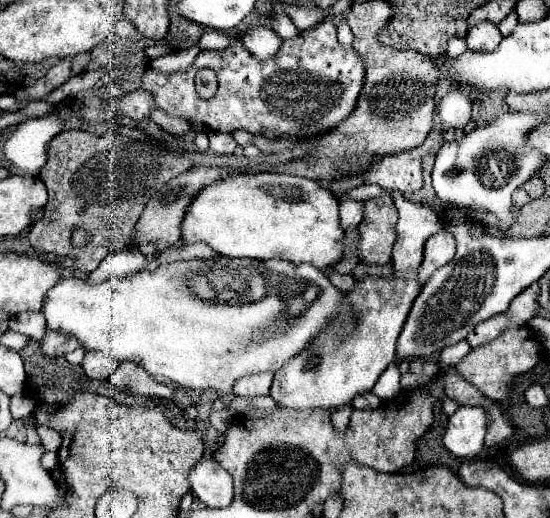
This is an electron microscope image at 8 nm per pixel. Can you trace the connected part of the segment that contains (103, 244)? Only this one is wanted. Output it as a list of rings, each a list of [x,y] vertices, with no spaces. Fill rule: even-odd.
[[[127,126],[105,136],[65,130],[49,142],[49,158],[39,172],[39,178],[47,186],[49,202],[43,208],[43,218],[29,230],[29,244],[37,252],[73,258],[79,276],[93,272],[107,254],[129,244],[135,222],[145,204],[155,196],[151,190],[159,190],[193,166],[193,160],[187,156],[159,150],[151,140],[135,140],[129,132],[131,128]],[[75,230],[89,232],[91,240],[85,246],[73,246],[71,234]]]

